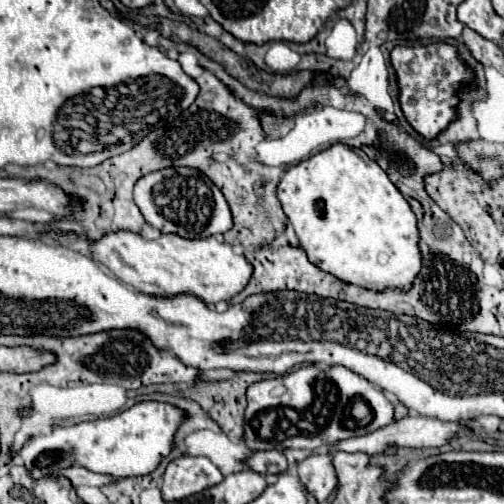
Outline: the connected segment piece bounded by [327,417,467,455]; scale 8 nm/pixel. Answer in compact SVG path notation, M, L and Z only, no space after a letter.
M403 417L401 421L393 421L391 425L377 429L375 433L363 435L363 437L349 437L343 441L333 443L327 451L335 453L335 451L345 451L345 453L365 453L365 455L377 455L387 451L389 447L441 447L445 445L457 431L467 433L467 429L463 429L459 423L443 423L437 419L429 419L429 417Z

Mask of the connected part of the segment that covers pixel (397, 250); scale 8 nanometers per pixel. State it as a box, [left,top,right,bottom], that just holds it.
[277,145,423,293]

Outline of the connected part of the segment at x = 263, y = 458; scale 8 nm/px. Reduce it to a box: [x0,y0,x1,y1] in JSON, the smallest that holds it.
[247,449,287,475]

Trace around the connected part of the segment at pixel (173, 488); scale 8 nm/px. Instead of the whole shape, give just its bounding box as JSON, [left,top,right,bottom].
[163,457,223,501]

